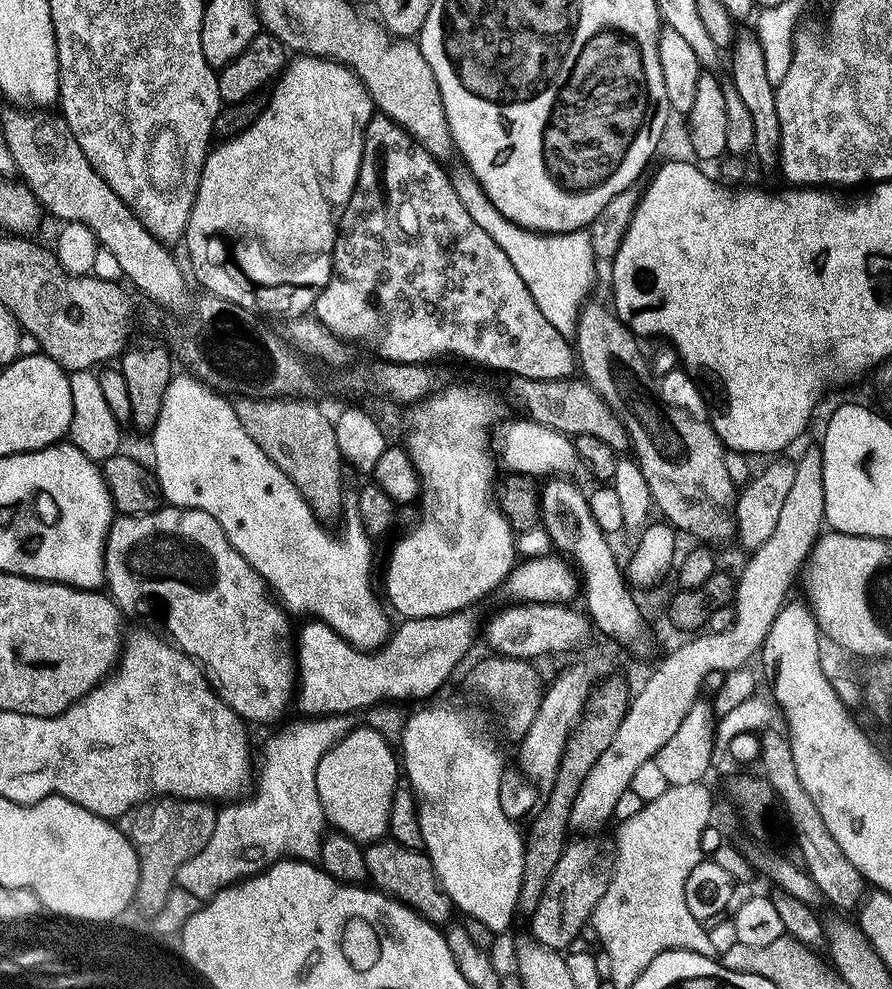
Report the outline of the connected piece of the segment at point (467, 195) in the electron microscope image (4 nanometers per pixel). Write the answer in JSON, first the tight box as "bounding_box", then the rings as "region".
{"bounding_box":[451,166,598,337],"region":[[[460,166],[457,172],[451,173],[451,177],[458,202],[466,206],[466,214],[470,214],[470,218],[474,218],[474,222],[478,222],[478,226],[482,226],[490,238],[494,238],[502,254],[510,258],[510,266],[514,266],[514,270],[518,270],[518,278],[526,282],[526,290],[530,290],[538,310],[546,314],[546,322],[550,322],[554,330],[571,337],[576,331],[576,319],[580,317],[580,310],[589,299],[588,291],[596,280],[598,261],[588,232],[581,230],[545,234],[534,232],[531,228],[522,228],[513,220],[506,219],[492,205],[478,178],[474,178],[467,167]]]}

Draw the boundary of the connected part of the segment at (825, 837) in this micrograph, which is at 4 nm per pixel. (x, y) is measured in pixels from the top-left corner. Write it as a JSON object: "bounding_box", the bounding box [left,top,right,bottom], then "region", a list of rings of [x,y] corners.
{"bounding_box":[758,726,866,909],"region":[[[769,726],[765,728],[760,736],[758,764],[764,767],[762,775],[769,780],[779,803],[784,803],[784,808],[788,811],[788,820],[792,823],[793,834],[796,835],[794,846],[802,850],[802,855],[805,858],[804,871],[808,873],[809,878],[814,882],[814,886],[818,886],[821,897],[825,901],[829,900],[836,908],[855,909],[866,895],[864,876],[856,869],[854,862],[850,862],[850,858],[846,858],[846,854],[842,854],[842,846],[838,846],[838,842],[834,842],[834,834],[830,834],[830,830],[826,830],[826,822],[822,822],[822,814],[818,814],[818,806],[814,806],[814,798],[810,798],[810,794],[806,794],[806,786],[802,786],[802,778],[798,778],[798,766],[794,766],[788,733],[783,727],[776,727]]]}

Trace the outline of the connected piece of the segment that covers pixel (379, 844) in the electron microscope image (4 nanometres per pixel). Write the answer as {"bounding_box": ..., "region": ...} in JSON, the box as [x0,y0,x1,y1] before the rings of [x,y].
{"bounding_box":[364,838,454,926],"region":[[[385,838],[374,840],[367,845],[364,848],[364,858],[368,880],[384,895],[392,896],[398,902],[408,905],[425,920],[440,926],[449,919],[447,916],[454,912],[452,899],[444,893],[444,887],[440,884],[440,879],[436,877],[436,871],[427,852],[410,846],[402,846],[402,842]]]}

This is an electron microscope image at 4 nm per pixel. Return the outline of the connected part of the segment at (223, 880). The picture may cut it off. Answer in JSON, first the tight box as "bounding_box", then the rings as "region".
{"bounding_box":[178,715,344,902],"region":[[[343,715],[308,718],[305,724],[296,724],[289,732],[280,732],[273,738],[272,753],[254,776],[256,793],[245,795],[239,802],[225,803],[217,811],[214,834],[178,870],[179,888],[207,902],[223,888],[257,876],[269,864],[285,858],[312,858],[319,853],[326,821],[316,789],[316,767],[344,737],[344,721]]]}

